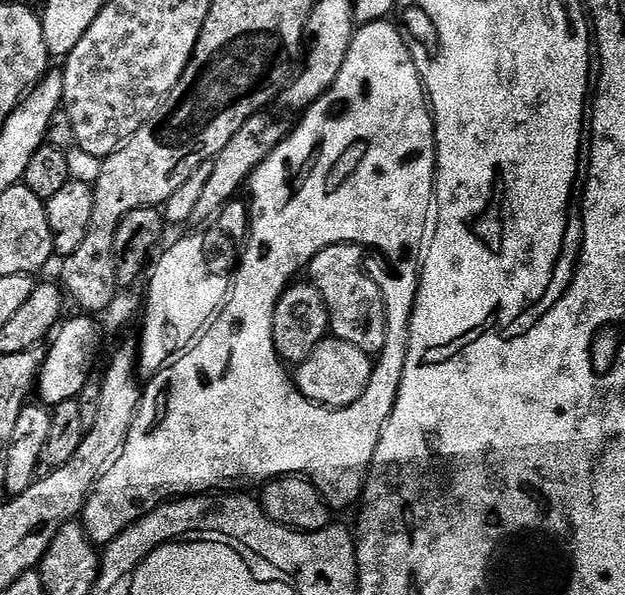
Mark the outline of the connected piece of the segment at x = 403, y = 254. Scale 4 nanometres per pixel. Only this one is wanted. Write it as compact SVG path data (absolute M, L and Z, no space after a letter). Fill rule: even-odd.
M390 20L374 21L373 23L369 23L368 25L361 25L356 28L355 37L351 41L351 46L349 47L349 55L345 55L345 64L341 66L341 75L337 75L337 79L333 83L333 87L329 87L329 91L326 93L326 95L324 95L324 97L322 97L321 99L317 99L311 104L311 106L309 106L305 110L302 116L300 116L303 118L300 119L299 126L297 126L296 129L294 126L294 128L292 128L290 132L288 132L286 139L284 139L284 141L281 142L281 144L277 146L276 149L274 149L273 152L269 154L269 156L267 156L267 158L265 158L265 160L260 163L259 166L257 166L257 168L255 168L254 173L252 173L249 182L249 190L251 189L251 201L249 200L249 243L244 244L242 246L241 267L236 268L233 273L233 291L227 294L225 300L225 307L219 309L217 313L217 322L219 321L219 325L212 324L210 327L205 328L198 340L196 340L194 344L192 344L190 349L186 350L185 355L180 356L178 358L178 361L180 360L179 365L175 365L176 363L168 364L167 368L162 369L162 371L160 371L160 373L158 373L158 375L156 375L154 379L148 380L146 382L145 388L142 390L141 396L139 398L139 409L137 410L137 412L135 412L135 418L133 419L133 423L131 424L130 437L127 437L125 439L122 452L119 454L118 457L115 458L114 461L111 462L110 465L107 466L106 469L104 469L103 476L99 478L99 481L98 483L96 483L95 488L87 494L87 502L83 504L81 520L83 522L84 531L87 533L88 537L90 537L91 540L95 542L96 546L106 547L110 545L111 542L116 541L118 537L120 537L120 535L122 535L122 533L124 533L124 531L128 529L131 525L136 525L138 521L140 521L141 518L145 516L145 514L152 513L154 509L158 509L160 505L172 499L182 499L188 495L215 495L218 494L220 491L251 491L247 489L253 488L254 485L256 485L256 487L262 486L264 483L276 477L307 478L307 480L313 482L313 484L317 487L317 491L320 493L320 495L322 495L324 501L327 502L328 506L330 506L330 508L335 511L338 511L338 509L347 509L350 507L351 504L354 503L354 501L356 504L356 502L358 502L360 498L362 498L363 488L367 486L367 472L371 470L371 464L373 463L373 459L375 458L375 452L377 451L377 443L381 439L385 423L387 422L387 420L390 419L393 407L397 403L397 395L399 394L399 388L401 387L401 379L405 375L405 359L407 358L407 346L406 344L404 344L404 342L406 342L408 329L411 324L411 313L415 309L415 297L419 293L419 271L421 268L421 245L419 249L419 237L425 236L426 233L428 236L429 221L427 225L427 205L429 209L429 206L432 204L435 195L435 119L429 108L427 95L423 88L423 80L419 78L419 72L417 71L417 67L415 66L415 60L413 59L413 55L409 51L409 47L407 46L407 38L402 32L400 32L398 28L396 28L396 26L395 30L394 27L391 26L391 24L392 22ZM345 243L348 243L349 245L359 245L362 247L366 247L368 250L370 250L370 248L376 249L376 251L379 252L380 255L383 256L389 264L391 264L391 269L395 273L391 273L388 275L387 283L385 282L385 288L383 289L383 299L386 305L387 314L387 345L379 354L377 354L377 360L374 362L374 369L372 371L372 378L369 379L369 385L365 388L365 393L361 395L361 397L357 399L357 401L351 406L349 406L347 409L328 409L323 405L312 404L311 402L307 401L306 398L304 398L302 394L299 393L298 387L294 383L292 374L289 371L287 374L287 370L289 370L288 366L280 360L277 351L274 349L274 309L278 305L279 297L282 296L282 294L286 292L288 286L292 284L293 278L291 278L291 276L293 276L294 273L298 271L298 269L301 269L301 271L306 270L310 262L314 259L314 256L317 255L317 253L323 248L327 248L330 245Z

